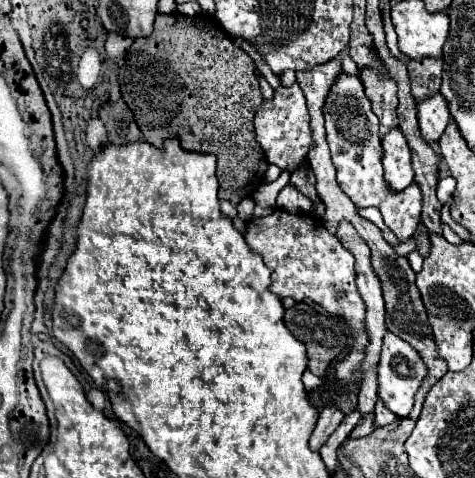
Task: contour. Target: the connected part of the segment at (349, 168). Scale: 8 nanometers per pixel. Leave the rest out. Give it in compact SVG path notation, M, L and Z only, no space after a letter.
M342 73L338 77L334 87L330 89L330 95L326 97L324 117L326 117L326 133L328 133L332 163L338 171L338 183L342 191L358 207L380 209L384 223L400 237L400 241L412 237L422 215L422 191L418 183L408 185L404 191L394 191L384 179L384 169L382 169L384 149L380 145L380 133L378 133L380 123L370 109L370 101L364 95L364 87L358 75Z

